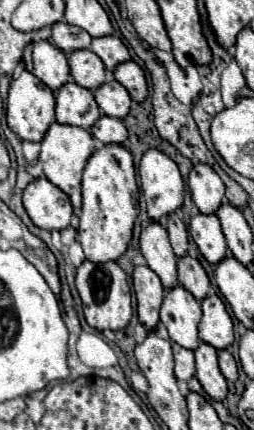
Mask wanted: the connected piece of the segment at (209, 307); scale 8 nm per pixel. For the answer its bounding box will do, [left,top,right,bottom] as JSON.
[199,295,235,349]

